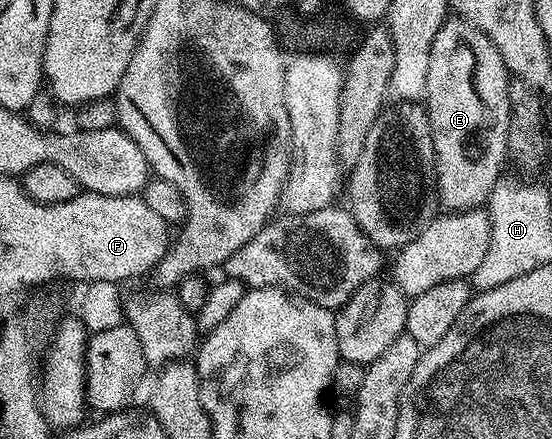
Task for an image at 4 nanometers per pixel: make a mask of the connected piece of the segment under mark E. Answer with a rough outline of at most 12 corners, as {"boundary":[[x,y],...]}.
{"boundary":[[460,17],[424,104],[438,200],[485,206],[508,161],[510,70]]}

